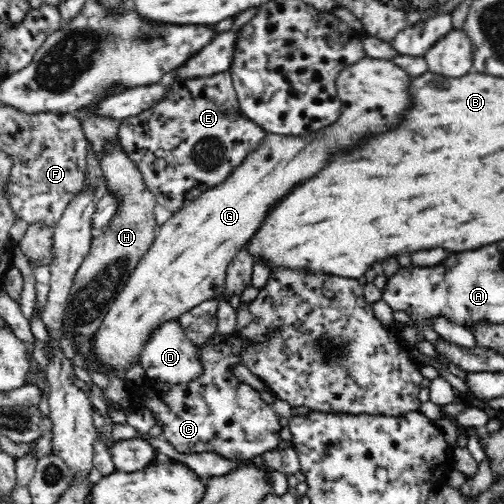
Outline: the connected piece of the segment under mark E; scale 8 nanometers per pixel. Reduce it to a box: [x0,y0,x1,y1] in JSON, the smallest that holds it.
[119,71,268,213]

